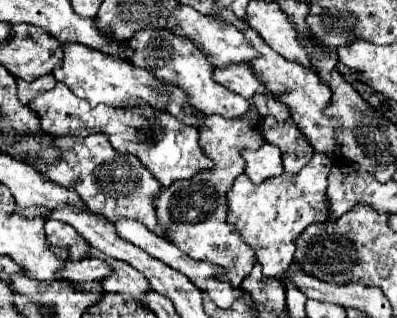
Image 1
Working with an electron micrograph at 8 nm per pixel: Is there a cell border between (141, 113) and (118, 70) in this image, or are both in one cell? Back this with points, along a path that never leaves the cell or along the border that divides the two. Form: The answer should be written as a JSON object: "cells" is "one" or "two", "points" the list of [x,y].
{"cells":"two","points":[[93,107],[99,104],[106,104],[112,107],[129,107],[136,103],[147,103],[152,107],[170,112],[173,116],[180,117],[181,119]]}

